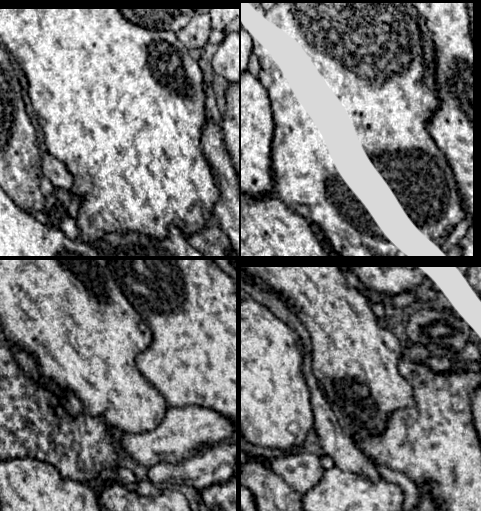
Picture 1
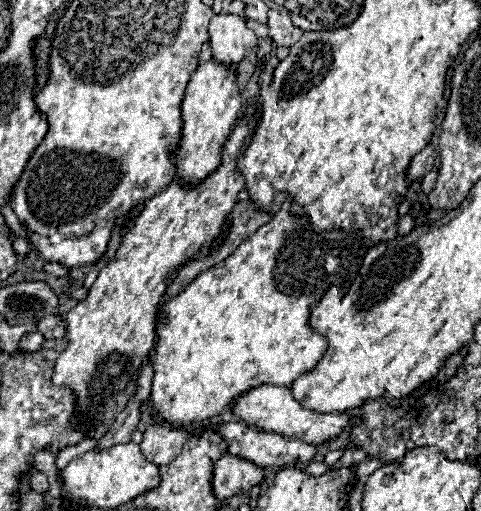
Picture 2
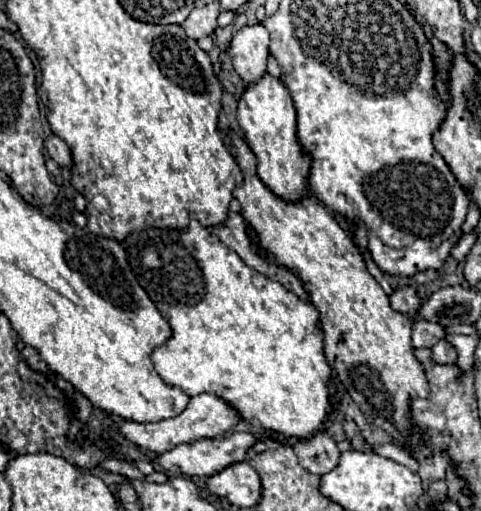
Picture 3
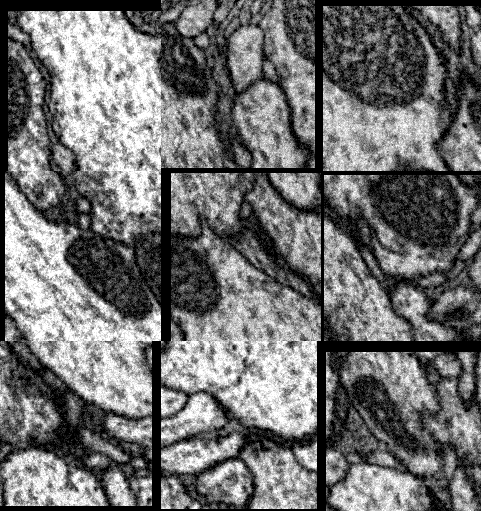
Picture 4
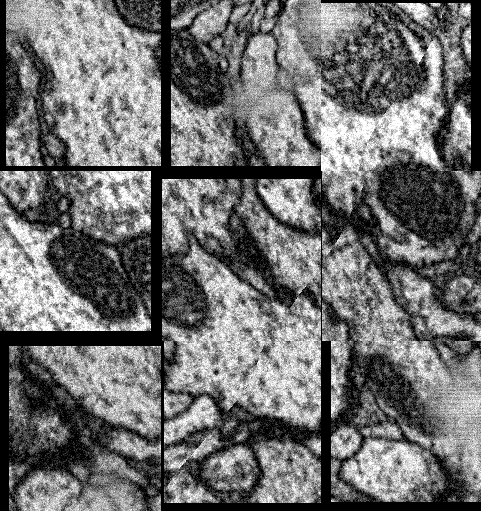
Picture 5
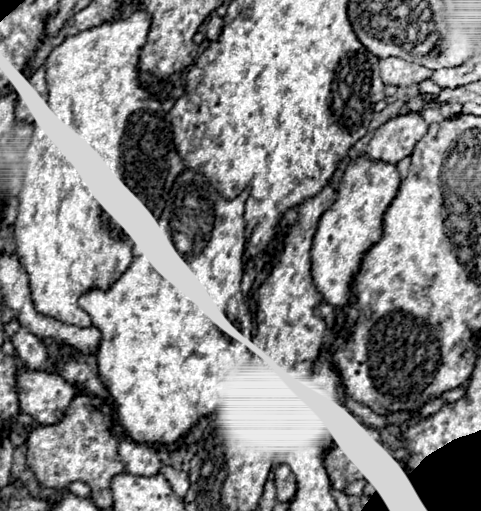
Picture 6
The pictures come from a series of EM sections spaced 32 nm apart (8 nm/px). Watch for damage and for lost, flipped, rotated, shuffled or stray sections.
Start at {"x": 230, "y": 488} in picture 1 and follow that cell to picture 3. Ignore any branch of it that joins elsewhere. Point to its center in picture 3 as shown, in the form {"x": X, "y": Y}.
{"x": 239, "y": 485}

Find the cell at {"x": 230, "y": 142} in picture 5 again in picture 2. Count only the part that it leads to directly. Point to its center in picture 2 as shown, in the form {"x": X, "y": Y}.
{"x": 347, "y": 110}

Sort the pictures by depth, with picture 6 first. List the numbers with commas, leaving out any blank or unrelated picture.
6, 5, 4, 3, 2, 1

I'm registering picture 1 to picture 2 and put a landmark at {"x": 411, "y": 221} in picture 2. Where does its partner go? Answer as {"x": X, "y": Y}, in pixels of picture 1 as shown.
{"x": 64, "y": 226}

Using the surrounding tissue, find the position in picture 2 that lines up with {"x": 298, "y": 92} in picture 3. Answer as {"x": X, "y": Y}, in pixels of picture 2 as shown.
{"x": 178, "y": 83}

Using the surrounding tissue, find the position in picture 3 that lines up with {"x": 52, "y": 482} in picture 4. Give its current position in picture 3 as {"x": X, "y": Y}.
{"x": 61, "y": 488}

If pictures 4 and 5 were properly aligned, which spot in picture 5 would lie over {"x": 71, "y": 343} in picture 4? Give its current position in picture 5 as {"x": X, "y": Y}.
{"x": 85, "y": 360}

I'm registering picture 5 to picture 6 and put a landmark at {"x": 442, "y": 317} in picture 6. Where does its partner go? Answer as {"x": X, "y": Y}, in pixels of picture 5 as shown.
{"x": 411, "y": 151}

